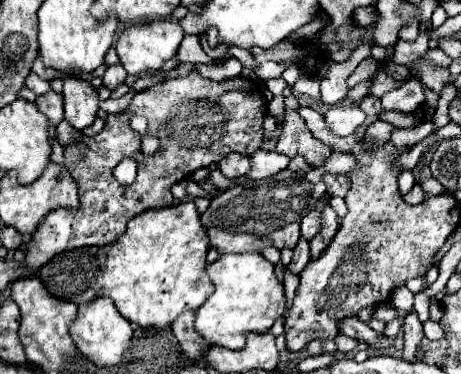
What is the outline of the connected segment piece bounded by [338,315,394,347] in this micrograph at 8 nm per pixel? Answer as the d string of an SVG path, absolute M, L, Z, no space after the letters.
M356 315L354 317L344 317L338 321L338 327L340 327L340 333L342 335L348 335L348 337L354 337L358 341L364 341L364 343L370 343L372 347L388 347L394 343L394 339L388 339L388 337L380 337L376 331L370 331L368 325L364 321L360 321Z

